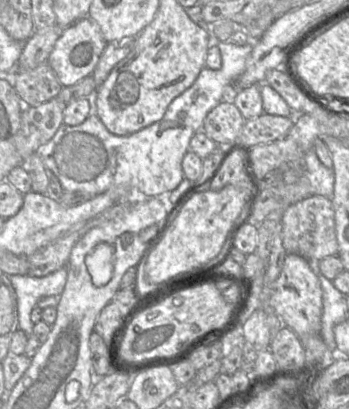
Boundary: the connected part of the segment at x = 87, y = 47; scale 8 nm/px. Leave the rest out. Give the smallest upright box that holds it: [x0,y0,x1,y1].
[47,16,107,87]

